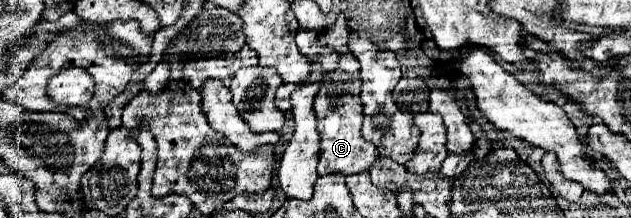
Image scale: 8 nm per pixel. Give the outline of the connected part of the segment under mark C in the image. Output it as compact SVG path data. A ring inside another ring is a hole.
M341 53L339 69L333 73L333 79L325 81L315 97L315 113L325 113L325 131L321 133L321 159L319 175L327 173L363 173L377 159L377 147L361 137L363 123L363 103L359 97L361 77L359 61L351 53Z

